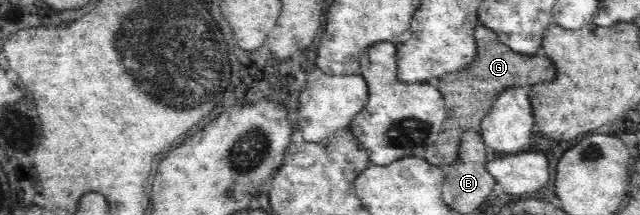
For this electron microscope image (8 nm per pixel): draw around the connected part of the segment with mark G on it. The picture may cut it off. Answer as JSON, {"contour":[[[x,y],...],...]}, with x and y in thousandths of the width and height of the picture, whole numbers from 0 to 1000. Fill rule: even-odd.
{"contour":[[[758,121],[742,130],[745,177],[745,270],[723,326],[714,340],[694,344],[684,367],[684,419],[694,456],[700,540],[691,577],[684,647],[669,679],[664,744],[673,767],[692,777],[711,758],[719,693],[722,623],[731,605],[750,605],[750,572],[767,512],[777,447],[789,414],[803,405],[827,405],[842,381],[861,381],[867,363],[867,298],[858,270],[805,247],[789,200],[780,191],[770,140]]]}

